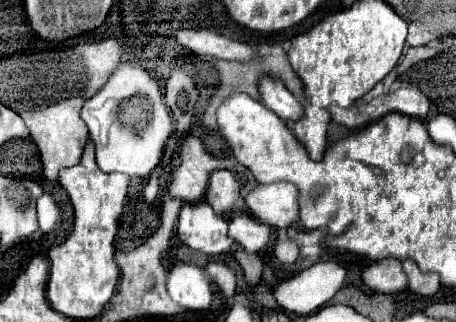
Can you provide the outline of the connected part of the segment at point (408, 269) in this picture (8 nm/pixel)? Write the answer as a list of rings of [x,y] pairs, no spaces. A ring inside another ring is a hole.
[[[404,260],[404,272],[408,276],[410,290],[420,294],[420,296],[434,296],[440,288],[440,276],[438,274],[426,274],[422,272],[414,260]]]

